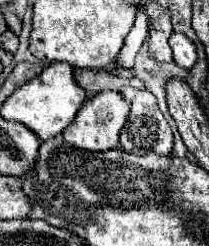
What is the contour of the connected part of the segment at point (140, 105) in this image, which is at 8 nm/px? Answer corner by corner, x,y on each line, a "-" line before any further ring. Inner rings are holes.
122,88
120,90
122,96
132,104
128,122
124,124
122,132
120,132
120,146
124,152
134,152
134,154
158,154
158,156
168,156
172,152
172,144
174,144
174,136
172,130
166,122
166,118
162,116
158,104
156,104
156,96
146,90
146,88

